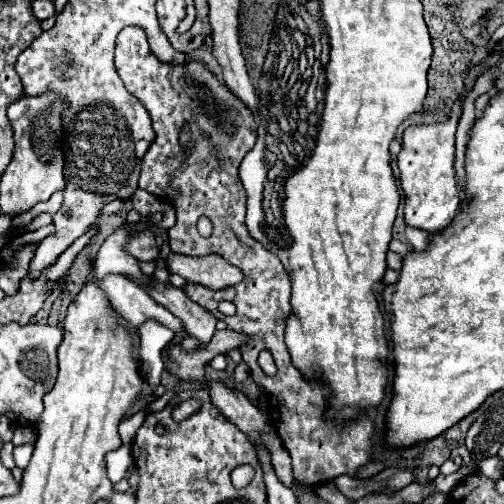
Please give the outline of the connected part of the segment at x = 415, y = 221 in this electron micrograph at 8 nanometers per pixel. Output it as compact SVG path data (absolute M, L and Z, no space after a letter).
M455 103L451 119L435 125L411 125L403 133L403 149L397 155L401 189L405 193L405 223L429 233L439 233L451 225L461 211L461 197L455 179L455 129L461 107Z

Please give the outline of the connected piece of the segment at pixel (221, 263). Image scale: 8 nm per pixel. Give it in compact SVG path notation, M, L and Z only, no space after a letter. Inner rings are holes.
M171 253L167 257L167 269L181 275L185 281L207 287L211 291L221 291L225 287L237 285L243 279L243 271L239 267L227 263L221 255L215 253L207 257L187 257Z

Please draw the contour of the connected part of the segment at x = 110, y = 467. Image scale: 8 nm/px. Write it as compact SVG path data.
M119 447L117 451L107 453L105 463L107 463L107 475L109 475L111 483L119 483L127 475L129 467L133 465L131 447Z

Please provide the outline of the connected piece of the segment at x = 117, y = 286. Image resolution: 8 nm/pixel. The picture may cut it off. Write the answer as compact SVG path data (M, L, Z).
M109 275L107 279L103 279L101 287L107 291L111 305L117 309L117 313L133 327L141 327L145 321L153 319L161 325L165 325L167 329L171 329L175 335L183 333L183 321L177 319L173 313L169 313L165 307L161 307L159 303L155 303L149 293L139 287L137 283L133 283L127 277L117 277L117 275Z

